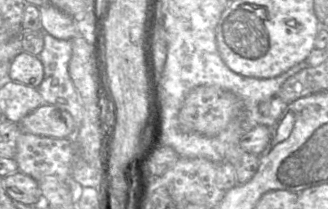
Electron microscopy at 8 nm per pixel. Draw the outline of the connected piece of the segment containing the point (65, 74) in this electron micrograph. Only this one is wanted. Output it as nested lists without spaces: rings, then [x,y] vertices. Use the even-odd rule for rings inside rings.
[[[47,32],[43,35],[44,47],[38,57],[43,64],[44,78],[37,89],[44,104],[54,105],[71,114],[76,131],[83,120],[83,105],[69,74],[72,42],[57,39]]]

